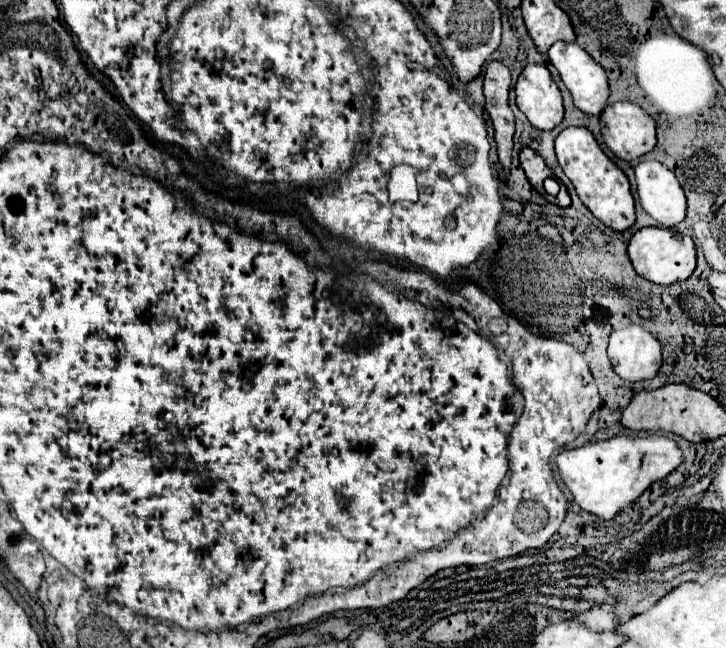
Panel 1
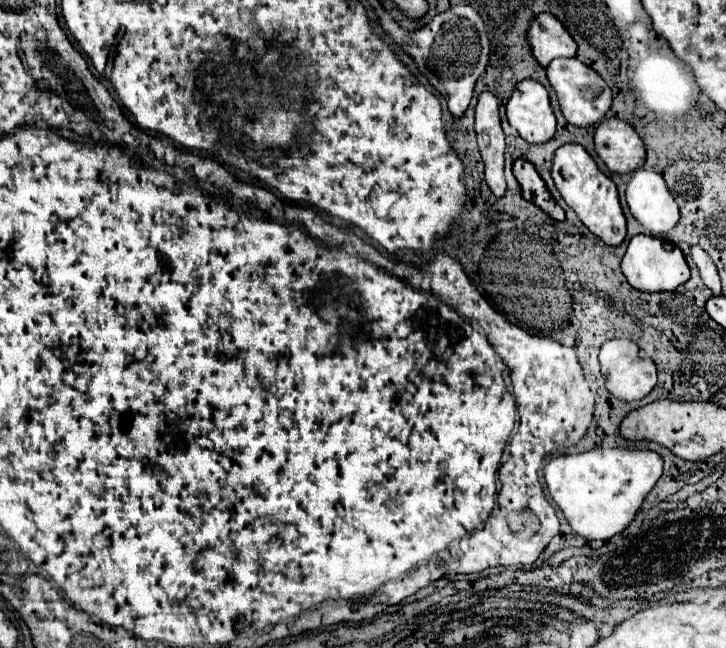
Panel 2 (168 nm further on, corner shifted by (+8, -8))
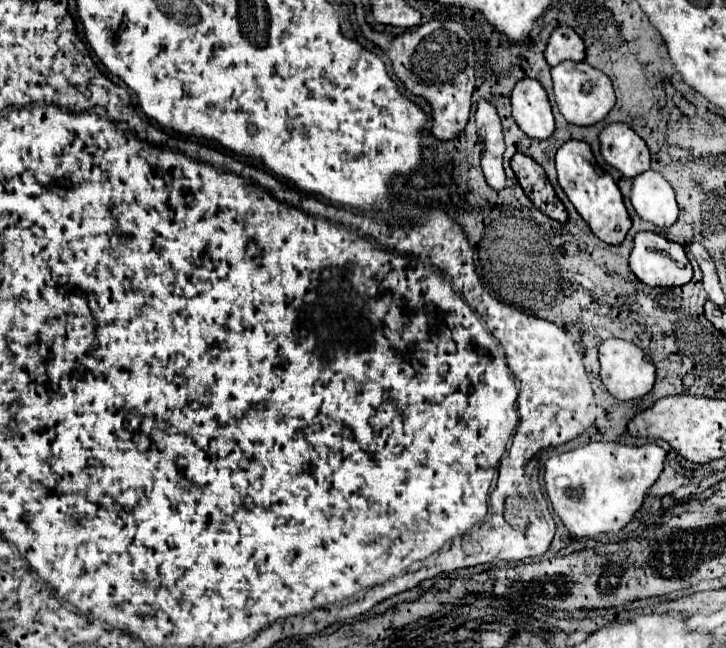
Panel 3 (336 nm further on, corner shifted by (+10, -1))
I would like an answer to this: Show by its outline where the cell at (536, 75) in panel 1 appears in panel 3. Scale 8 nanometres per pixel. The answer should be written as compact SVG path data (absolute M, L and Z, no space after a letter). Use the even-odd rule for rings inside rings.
M534 78L520 80L512 90L512 116L530 138L548 138L554 132L550 100L542 84Z

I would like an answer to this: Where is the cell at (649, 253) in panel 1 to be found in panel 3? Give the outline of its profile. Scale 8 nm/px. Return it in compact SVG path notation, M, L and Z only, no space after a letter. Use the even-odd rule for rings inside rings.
M638 232L634 236L634 248L630 252L630 270L636 274L638 280L650 286L682 286L692 278L692 266L686 258L684 248L656 232Z

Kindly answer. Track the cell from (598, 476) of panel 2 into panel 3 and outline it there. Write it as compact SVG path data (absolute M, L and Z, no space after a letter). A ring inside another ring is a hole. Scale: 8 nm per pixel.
M590 442L582 448L552 456L544 482L554 512L574 536L618 532L640 510L648 488L662 472L666 452L656 444L626 446L618 442Z

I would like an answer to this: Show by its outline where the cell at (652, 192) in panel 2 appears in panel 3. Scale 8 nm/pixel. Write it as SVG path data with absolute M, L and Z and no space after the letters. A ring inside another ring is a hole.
M654 170L642 172L632 180L632 206L642 220L668 228L678 218L678 204L672 186L666 178Z

